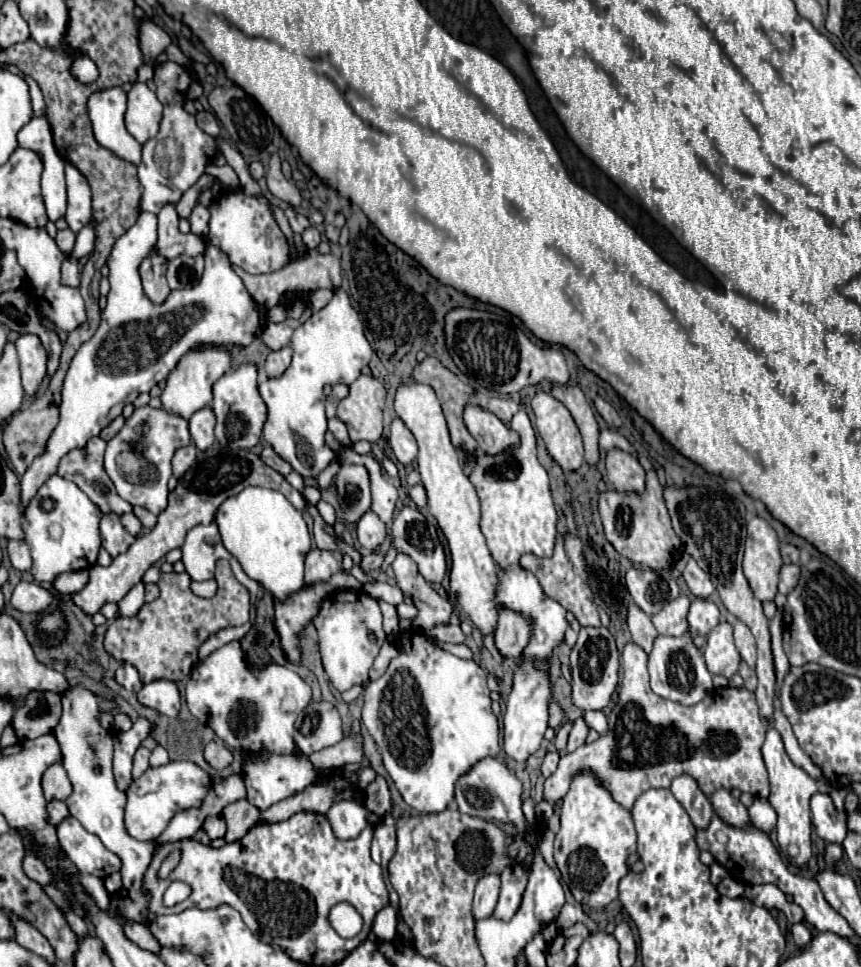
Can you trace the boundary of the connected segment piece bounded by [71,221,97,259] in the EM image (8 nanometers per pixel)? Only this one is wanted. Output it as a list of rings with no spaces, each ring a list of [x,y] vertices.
[[[91,221],[89,225],[85,225],[85,229],[81,229],[77,233],[77,243],[75,243],[75,249],[71,253],[71,257],[75,259],[81,259],[81,257],[87,257],[93,253],[93,245],[95,245],[95,221]]]

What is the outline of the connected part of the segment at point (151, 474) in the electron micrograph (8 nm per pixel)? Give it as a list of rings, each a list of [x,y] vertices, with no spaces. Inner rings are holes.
[[[149,405],[135,409],[135,421],[139,427],[133,427],[133,415],[131,415],[125,421],[123,429],[107,443],[105,471],[111,477],[119,497],[129,501],[131,505],[141,505],[151,513],[159,515],[167,507],[167,479],[171,477],[171,457],[175,449],[189,445],[187,421],[169,415],[163,409],[151,409]],[[137,441],[141,441],[141,449],[137,449],[139,445]],[[131,453],[133,457],[143,457],[147,463],[131,465],[131,461],[143,461],[143,459],[131,459]]]

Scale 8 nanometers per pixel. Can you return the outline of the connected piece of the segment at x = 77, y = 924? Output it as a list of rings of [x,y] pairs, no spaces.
[[[71,911],[66,913],[66,918],[71,929],[77,936],[86,937],[89,935],[87,924],[81,916],[76,915],[73,911]]]

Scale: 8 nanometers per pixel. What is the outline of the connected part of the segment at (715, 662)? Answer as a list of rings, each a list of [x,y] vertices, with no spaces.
[[[719,623],[707,635],[707,645],[703,649],[703,655],[711,675],[723,675],[729,679],[733,673],[737,673],[741,657],[733,643],[733,629],[729,623]]]

